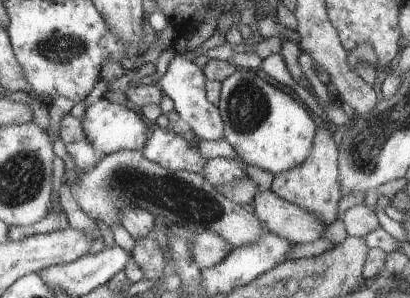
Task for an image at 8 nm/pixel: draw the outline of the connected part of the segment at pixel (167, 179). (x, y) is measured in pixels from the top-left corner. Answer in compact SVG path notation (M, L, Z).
M124 149L105 155L91 170L76 167L75 176L77 182L73 187L69 185L69 188L77 206L92 220L103 222L110 229L121 225L121 208L127 206L123 211L143 208L151 212L155 219L163 216L169 225L184 227L195 233L211 230L227 240L233 249L257 242L264 232L254 213L247 212L243 205L228 200L201 175L187 171L169 172L159 164L147 160L141 149Z

